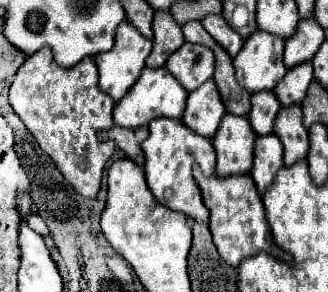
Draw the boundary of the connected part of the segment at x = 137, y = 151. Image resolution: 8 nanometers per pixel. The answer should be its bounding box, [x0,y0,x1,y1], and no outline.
[107,126,149,166]

